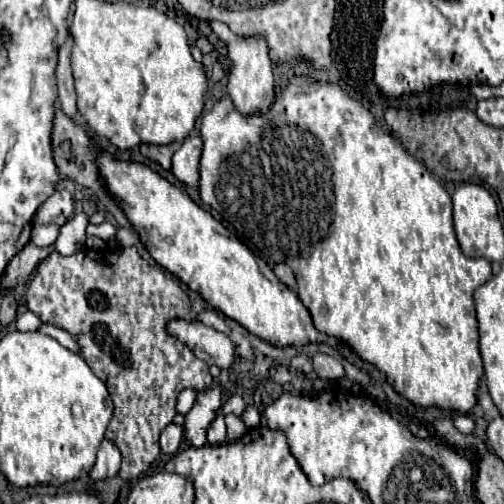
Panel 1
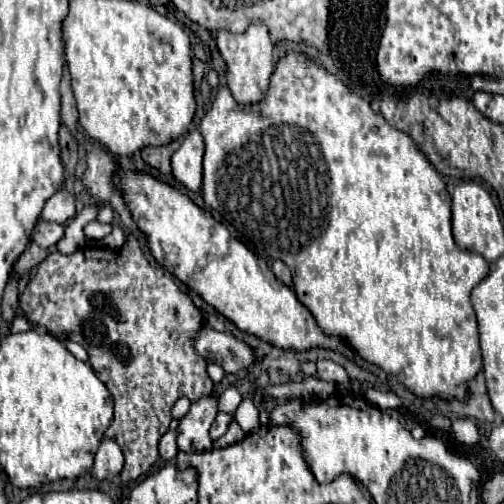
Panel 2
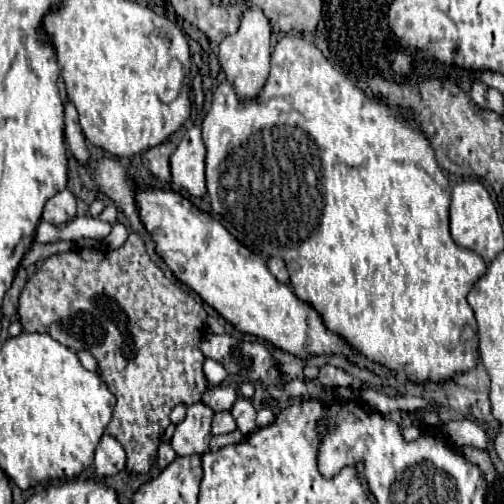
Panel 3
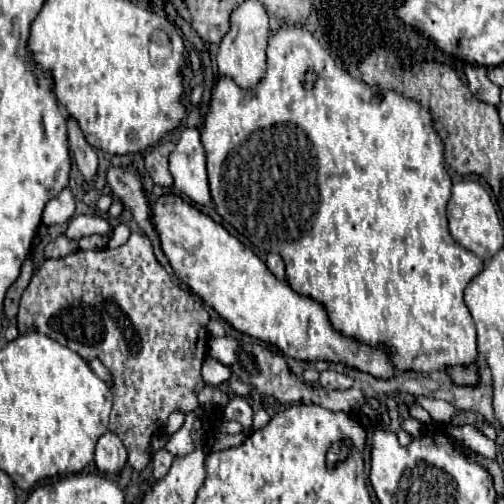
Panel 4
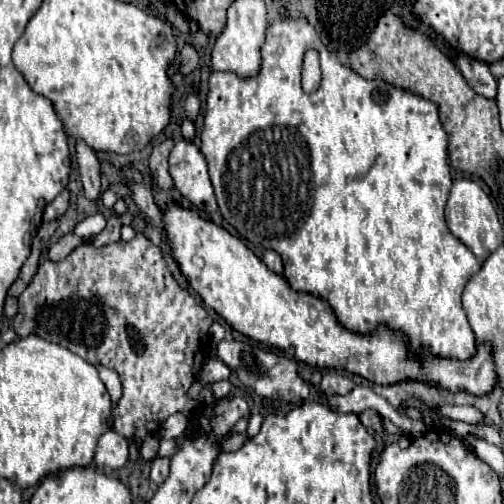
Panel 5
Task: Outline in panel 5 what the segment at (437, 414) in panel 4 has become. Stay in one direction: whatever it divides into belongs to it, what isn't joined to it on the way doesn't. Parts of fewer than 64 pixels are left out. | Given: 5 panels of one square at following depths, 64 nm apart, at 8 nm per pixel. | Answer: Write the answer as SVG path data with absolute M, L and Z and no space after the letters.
M452 404L438 406L438 414L440 414L442 418L472 422L472 424L478 424L478 422L482 422L482 418L484 418L482 412L478 412L478 410L472 408L472 406L452 406Z

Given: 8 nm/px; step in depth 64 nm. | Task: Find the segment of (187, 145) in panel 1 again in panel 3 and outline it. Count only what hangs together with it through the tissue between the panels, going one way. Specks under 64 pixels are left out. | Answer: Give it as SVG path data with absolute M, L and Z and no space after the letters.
M190 126L182 136L176 152L170 156L170 170L174 184L182 186L188 194L198 198L206 194L204 158L206 148L200 136L200 126Z

